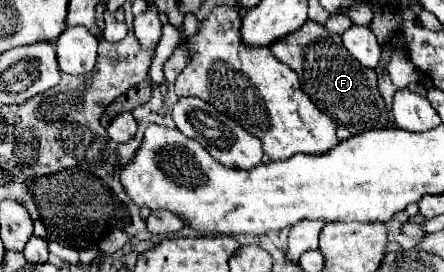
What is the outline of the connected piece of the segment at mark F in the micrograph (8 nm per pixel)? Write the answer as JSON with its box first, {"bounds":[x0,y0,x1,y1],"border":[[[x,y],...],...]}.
{"bounds":[270,20,390,134],"border":[[[308,20],[300,30],[288,34],[288,38],[272,42],[270,50],[298,74],[302,90],[336,126],[344,126],[350,134],[362,134],[390,124],[384,100],[376,88],[376,72],[372,68],[362,68],[352,56],[348,56],[340,36],[328,32],[324,24]]]}

